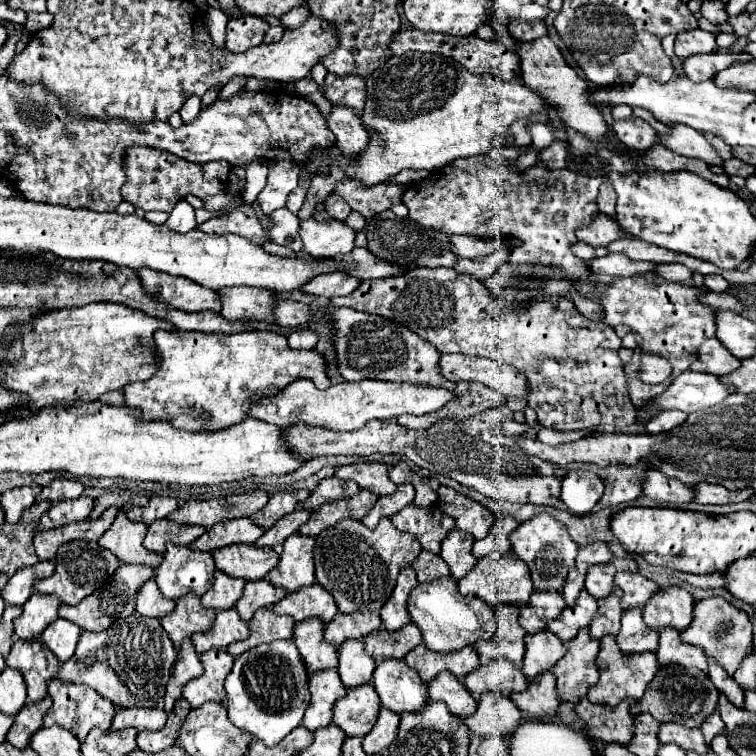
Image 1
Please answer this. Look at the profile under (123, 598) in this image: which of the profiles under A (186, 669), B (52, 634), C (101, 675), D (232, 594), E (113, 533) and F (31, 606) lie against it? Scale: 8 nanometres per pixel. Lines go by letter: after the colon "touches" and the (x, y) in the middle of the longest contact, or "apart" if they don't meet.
A: apart
B: touches (71, 622)
C: touches (109, 624)
D: apart
E: touches (139, 564)
F: touches (58, 609)

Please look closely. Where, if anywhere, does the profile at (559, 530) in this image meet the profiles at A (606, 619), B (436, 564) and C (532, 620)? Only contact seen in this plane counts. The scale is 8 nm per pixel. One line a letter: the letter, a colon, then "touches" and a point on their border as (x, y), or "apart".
A: apart
B: apart
C: touches (546, 590)

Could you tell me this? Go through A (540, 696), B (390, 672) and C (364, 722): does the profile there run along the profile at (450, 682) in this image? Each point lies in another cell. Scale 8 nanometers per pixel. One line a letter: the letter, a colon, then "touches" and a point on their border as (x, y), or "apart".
A: apart
B: touches (426, 692)
C: apart

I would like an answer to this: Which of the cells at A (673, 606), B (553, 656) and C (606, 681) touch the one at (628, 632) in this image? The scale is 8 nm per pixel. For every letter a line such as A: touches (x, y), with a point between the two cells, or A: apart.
A: touches (646, 623)
B: apart
C: touches (630, 653)

